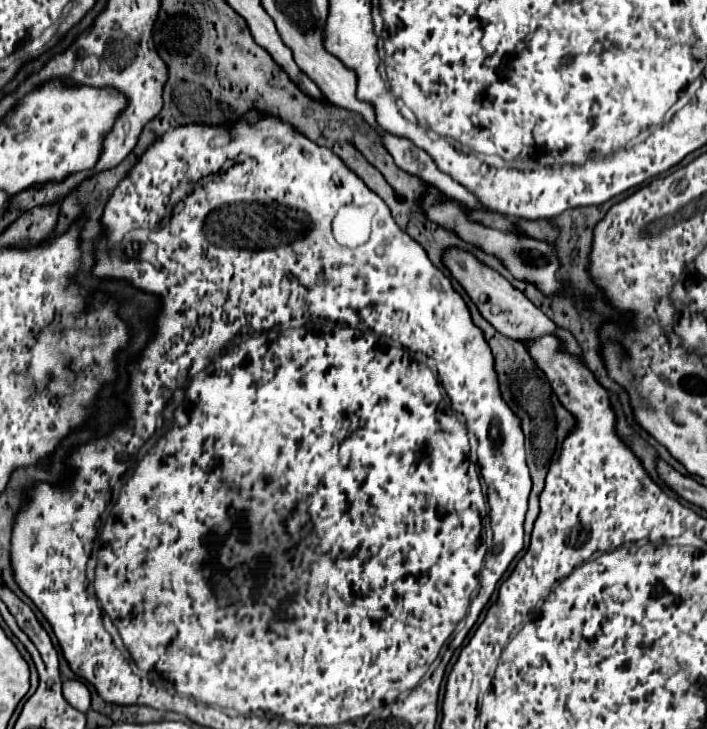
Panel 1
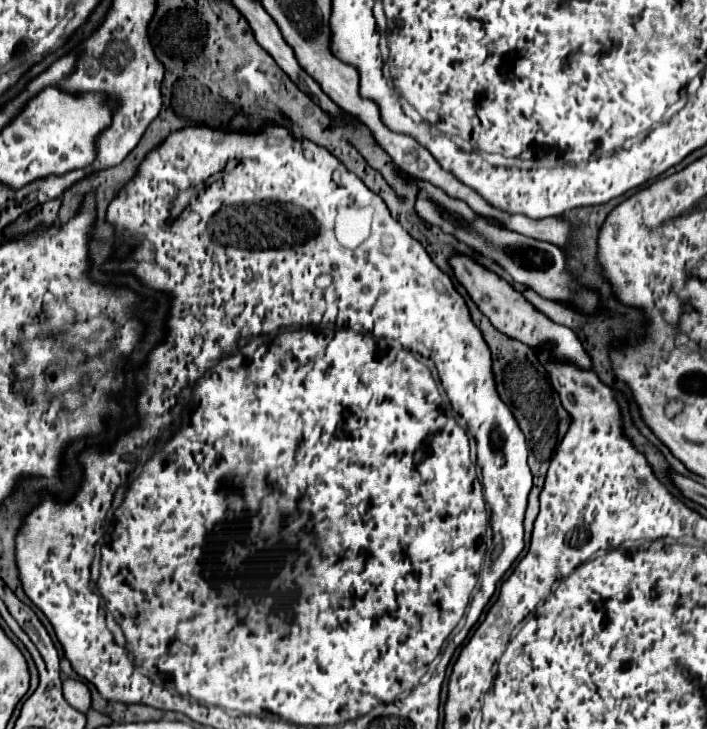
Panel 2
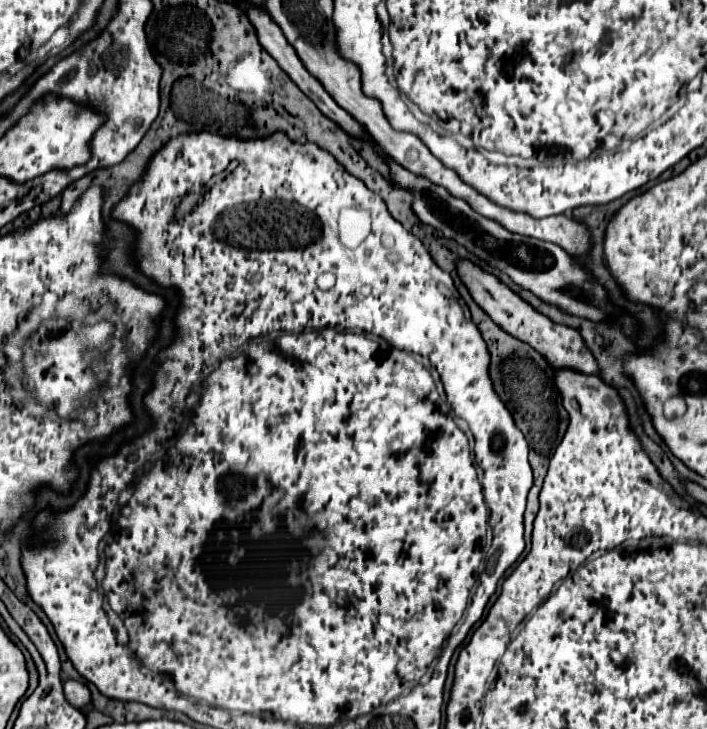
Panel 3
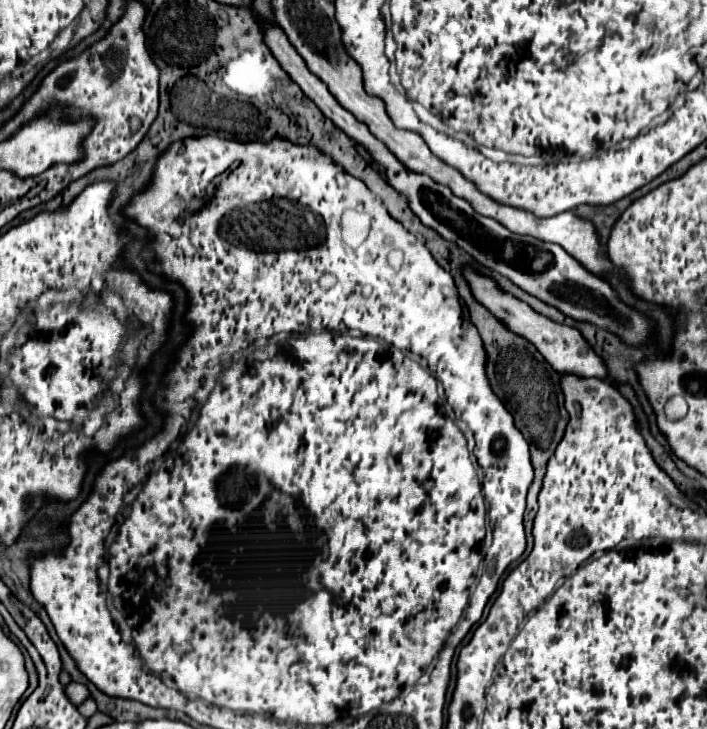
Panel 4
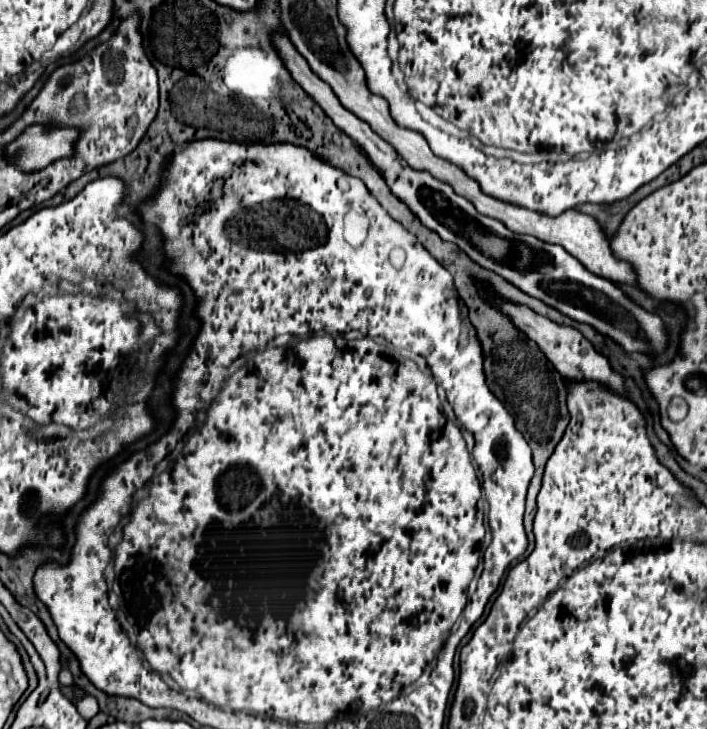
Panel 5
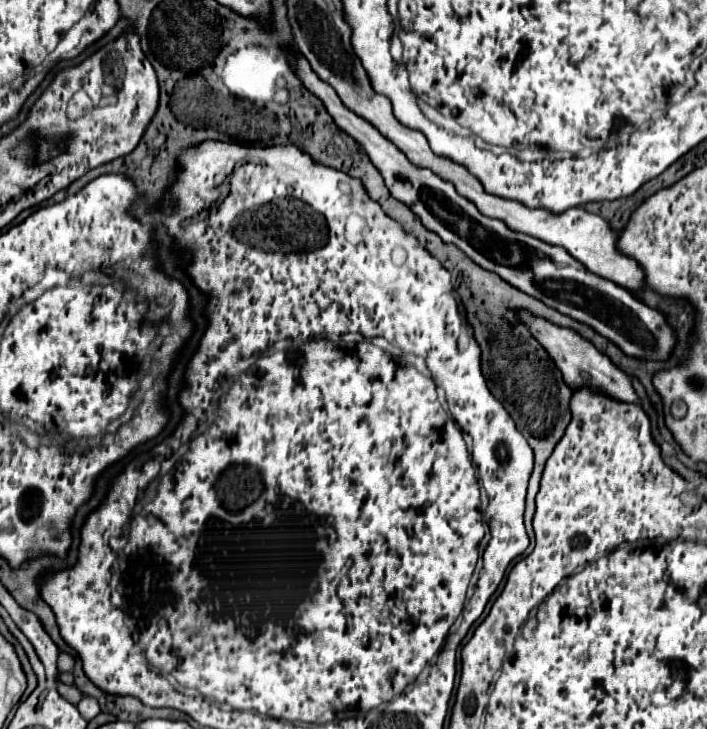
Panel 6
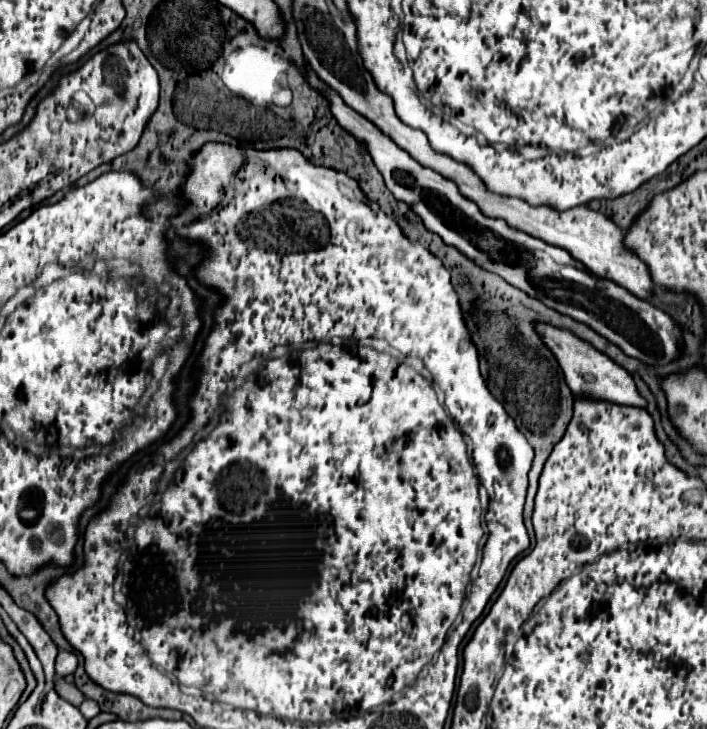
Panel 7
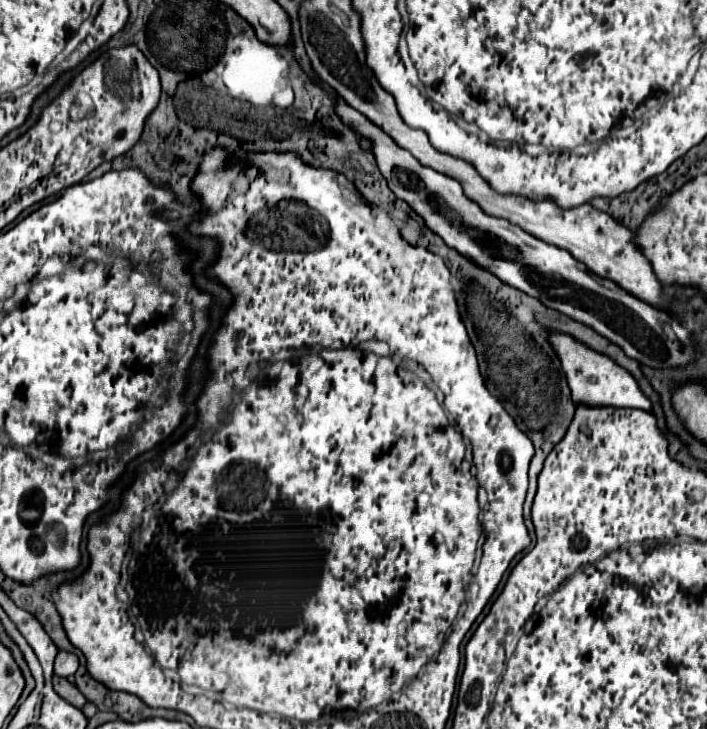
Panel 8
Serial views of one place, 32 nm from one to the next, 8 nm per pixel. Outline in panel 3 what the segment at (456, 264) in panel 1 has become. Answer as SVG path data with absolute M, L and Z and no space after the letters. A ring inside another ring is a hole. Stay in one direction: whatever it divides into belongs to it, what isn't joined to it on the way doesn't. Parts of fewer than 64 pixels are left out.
M456 260L456 270L458 270L460 280L468 288L470 296L474 298L474 302L494 320L494 324L500 326L510 336L536 348L548 360L550 366L574 368L574 370L584 372L584 374L598 374L598 364L596 364L594 356L590 354L590 350L584 346L584 340L580 338L578 330L568 328L564 324L556 324L550 318L546 318L544 314L536 312L528 302L524 302L520 296L516 296L516 292L512 292L494 274L484 272L480 266L472 264L470 260Z

